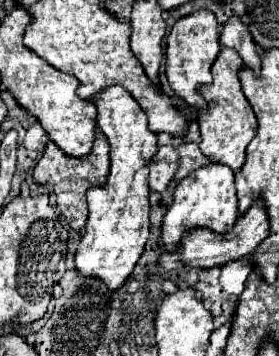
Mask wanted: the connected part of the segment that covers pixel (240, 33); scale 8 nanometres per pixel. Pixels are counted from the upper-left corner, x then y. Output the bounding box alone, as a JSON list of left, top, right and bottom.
[221,16,261,76]

